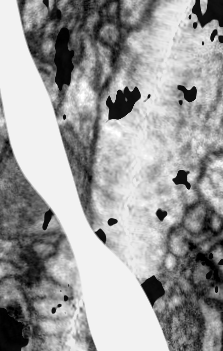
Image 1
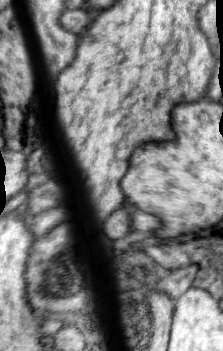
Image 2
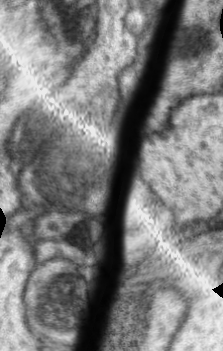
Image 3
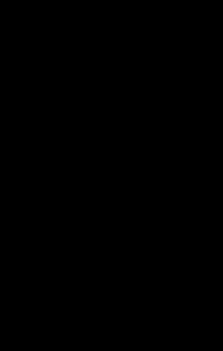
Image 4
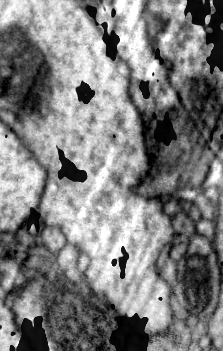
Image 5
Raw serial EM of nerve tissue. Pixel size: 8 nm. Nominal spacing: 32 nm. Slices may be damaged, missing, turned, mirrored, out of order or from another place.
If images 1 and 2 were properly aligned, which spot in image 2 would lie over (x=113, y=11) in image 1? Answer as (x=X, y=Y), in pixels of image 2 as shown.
(x=77, y=0)

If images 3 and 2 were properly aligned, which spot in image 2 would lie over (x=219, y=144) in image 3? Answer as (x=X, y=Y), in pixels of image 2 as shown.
(x=221, y=154)

